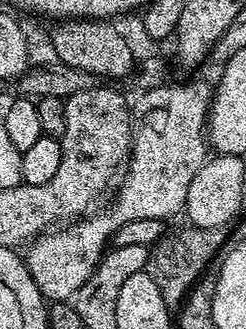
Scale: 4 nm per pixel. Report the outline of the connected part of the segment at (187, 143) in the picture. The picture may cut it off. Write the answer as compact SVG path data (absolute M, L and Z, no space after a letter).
M185 81L182 85L162 83L154 89L138 92L137 105L132 106L133 147L129 150L129 159L123 169L117 189L117 201L109 205L106 213L93 211L84 219L78 219L64 227L54 227L29 242L23 253L23 260L31 279L35 279L35 287L39 287L46 302L69 301L91 279L91 271L101 262L113 240L113 233L123 227L123 223L131 223L135 219L159 219L168 222L169 217L180 214L187 203L187 190L191 188L191 179L199 175L199 167L203 167L210 156L211 149L207 144L207 122L209 120L209 104L213 101L214 86L205 81Z

